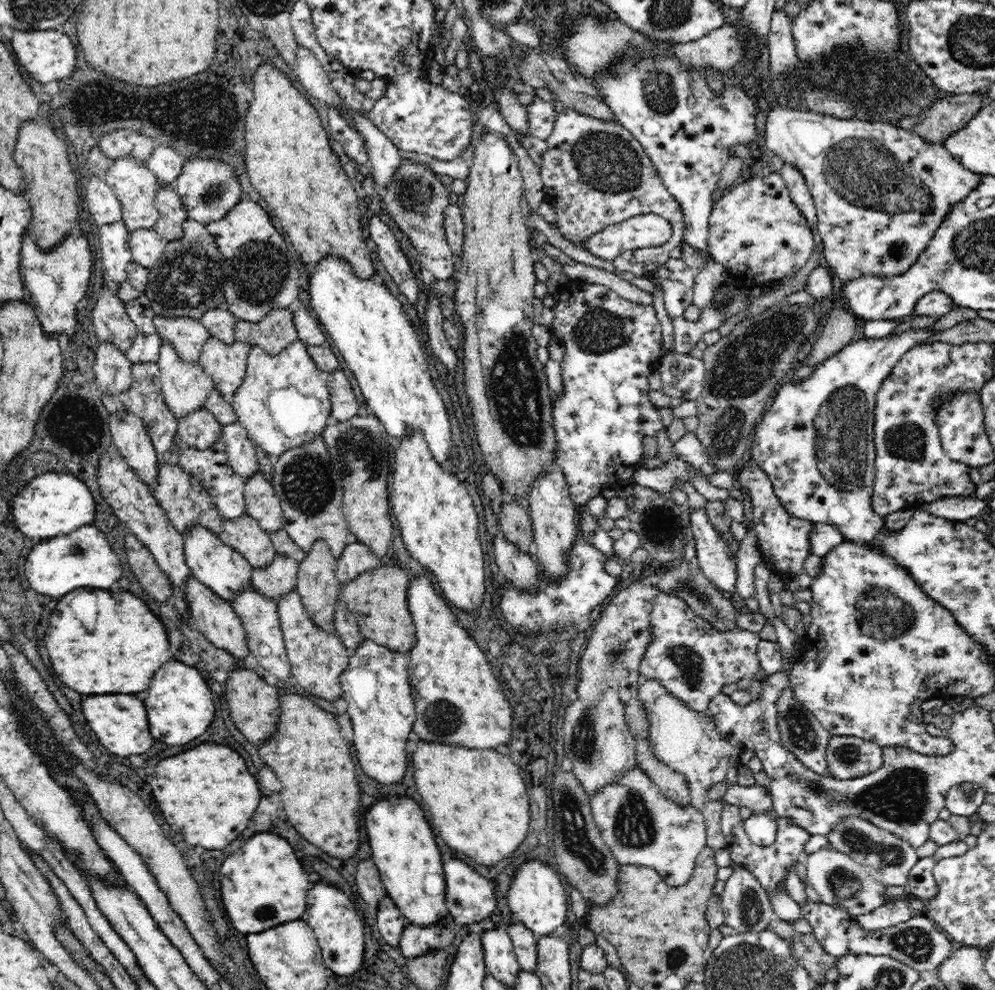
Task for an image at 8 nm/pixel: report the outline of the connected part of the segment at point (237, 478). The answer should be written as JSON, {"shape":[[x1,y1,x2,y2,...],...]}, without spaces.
{"shape":[[218,440,212,448,198,450,190,447,188,450,174,455,173,460,198,479,199,484,207,490,219,514,225,521,237,521,247,513,245,499,245,479,242,478,227,462,227,454,223,443]]}

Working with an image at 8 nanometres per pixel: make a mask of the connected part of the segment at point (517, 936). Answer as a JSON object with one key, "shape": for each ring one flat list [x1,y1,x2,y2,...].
{"shape":[[511,921,507,926,507,933,511,938,516,958,520,968,533,972,537,963,537,939,530,929,522,923]]}

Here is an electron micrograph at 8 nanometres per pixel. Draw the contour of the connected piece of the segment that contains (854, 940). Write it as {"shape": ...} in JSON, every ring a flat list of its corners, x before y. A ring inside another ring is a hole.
{"shape":[[808,899,801,906,801,911,803,918,806,918,812,926,812,932,820,946,836,958,846,956,846,954,889,956,922,972,923,970,936,970,950,956,955,947,955,943,949,936,936,927,934,921,924,914,883,929,868,931,858,925,855,916,838,907,812,902]]}

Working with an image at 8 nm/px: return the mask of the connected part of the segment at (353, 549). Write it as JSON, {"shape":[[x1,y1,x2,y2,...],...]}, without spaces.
{"shape":[[356,541,348,544,337,558,336,577,341,586,350,584,364,572,372,572,380,566,380,559,366,544]]}

